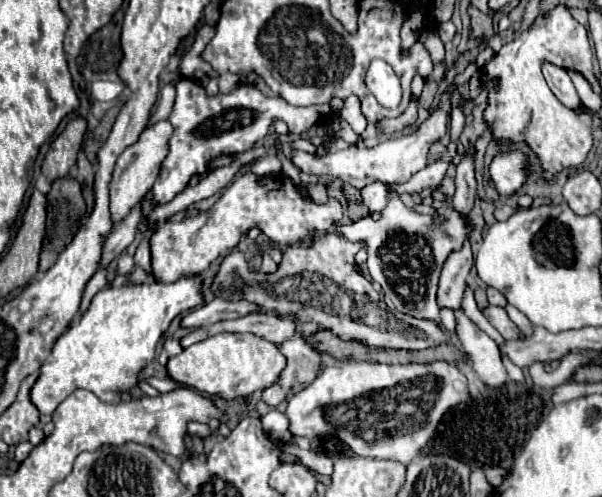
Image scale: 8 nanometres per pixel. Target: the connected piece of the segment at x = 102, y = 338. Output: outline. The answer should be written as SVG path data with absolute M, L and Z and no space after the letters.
M184 277L176 283L156 283L148 281L146 285L122 285L120 289L106 287L98 291L90 307L80 315L80 319L72 321L68 329L56 339L50 359L42 363L38 379L30 389L30 399L42 415L52 415L56 407L76 389L92 391L104 403L120 403L120 395L130 391L138 383L138 373L154 359L156 343L160 335L168 329L170 321L188 309L194 309L202 303L200 295L200 279L198 277Z

